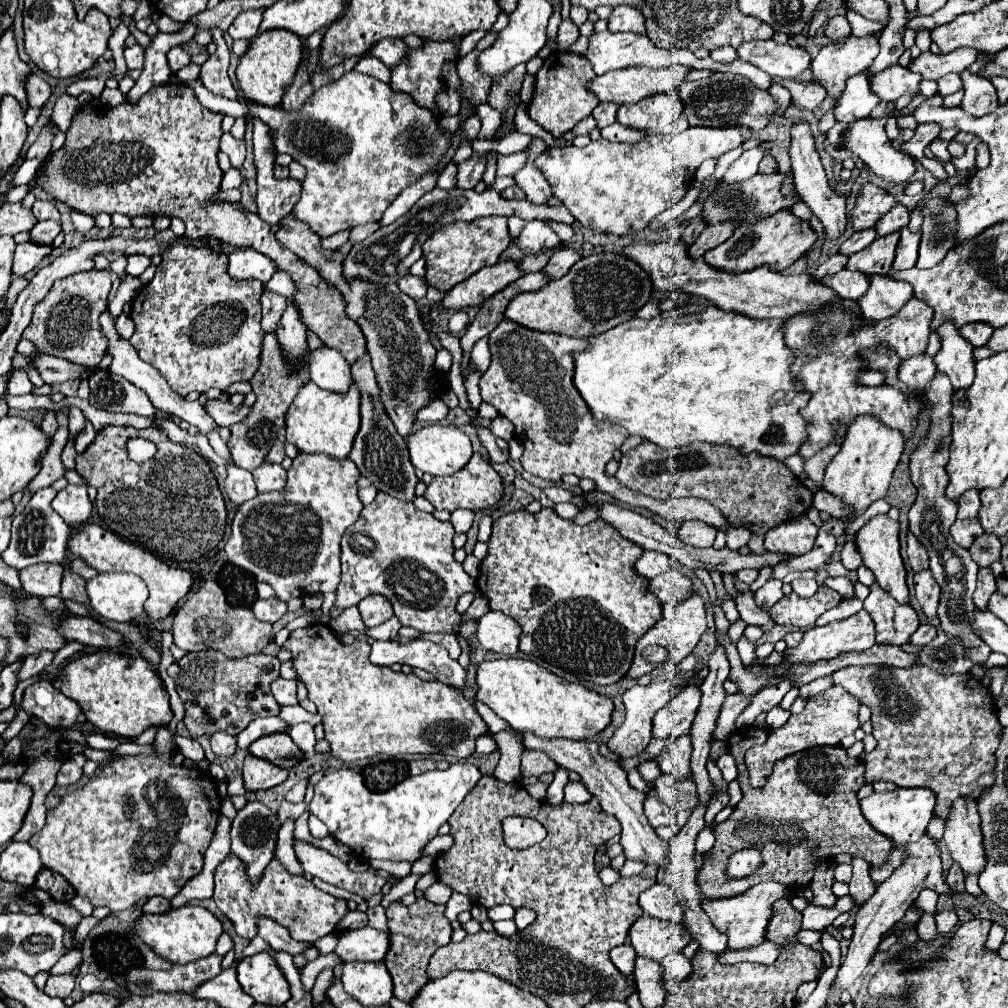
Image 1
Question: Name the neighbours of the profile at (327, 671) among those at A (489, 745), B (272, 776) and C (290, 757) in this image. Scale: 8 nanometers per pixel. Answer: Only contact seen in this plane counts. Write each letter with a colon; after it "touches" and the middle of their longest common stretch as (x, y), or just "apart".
A: touches (475, 740)
B: apart
C: apart

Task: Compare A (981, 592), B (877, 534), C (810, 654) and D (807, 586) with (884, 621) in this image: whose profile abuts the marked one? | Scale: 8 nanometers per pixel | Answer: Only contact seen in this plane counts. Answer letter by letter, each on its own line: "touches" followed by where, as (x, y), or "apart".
A: apart
B: touches (889, 593)
C: touches (873, 621)
D: apart

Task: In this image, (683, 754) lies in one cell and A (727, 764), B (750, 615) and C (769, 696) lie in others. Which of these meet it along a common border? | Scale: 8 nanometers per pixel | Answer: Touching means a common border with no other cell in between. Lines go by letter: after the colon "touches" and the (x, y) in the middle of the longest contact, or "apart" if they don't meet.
A: apart
B: apart
C: apart

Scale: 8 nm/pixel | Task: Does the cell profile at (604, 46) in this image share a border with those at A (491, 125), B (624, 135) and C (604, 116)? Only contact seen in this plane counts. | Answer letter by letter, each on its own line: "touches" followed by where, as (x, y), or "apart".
A: apart
B: apart
C: apart

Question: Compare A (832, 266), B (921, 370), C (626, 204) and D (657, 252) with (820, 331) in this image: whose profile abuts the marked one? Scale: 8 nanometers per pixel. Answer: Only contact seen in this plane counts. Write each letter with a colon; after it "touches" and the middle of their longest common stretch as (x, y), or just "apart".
A: apart
B: touches (913, 356)
C: apart
D: touches (811, 311)

